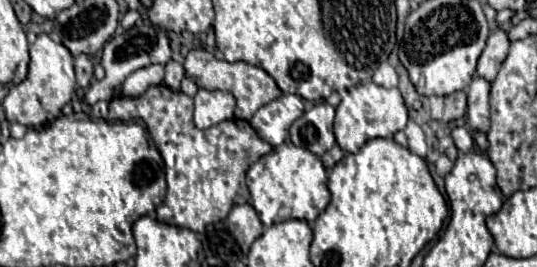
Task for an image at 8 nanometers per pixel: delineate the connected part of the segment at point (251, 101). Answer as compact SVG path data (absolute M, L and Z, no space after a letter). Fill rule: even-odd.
M191 49L187 53L187 57L183 59L183 69L185 69L185 77L193 79L197 83L197 87L201 87L201 89L209 89L209 91L221 89L221 91L233 93L237 99L237 111L235 111L237 119L249 121L259 107L263 107L283 95L281 89L277 87L277 83L273 81L273 77L267 71L263 71L261 67L241 63L241 61L239 63L219 61L219 59L215 59L213 53L209 53L205 49Z

